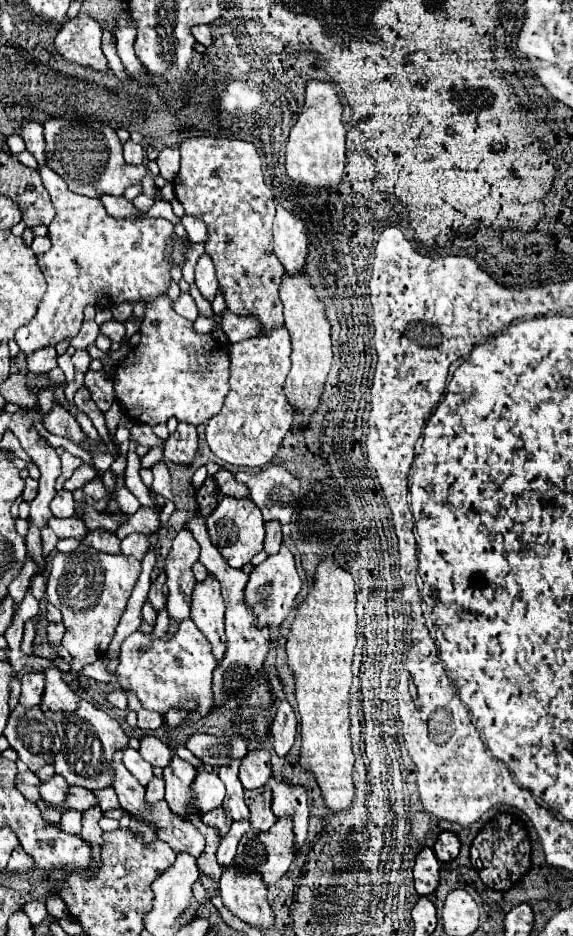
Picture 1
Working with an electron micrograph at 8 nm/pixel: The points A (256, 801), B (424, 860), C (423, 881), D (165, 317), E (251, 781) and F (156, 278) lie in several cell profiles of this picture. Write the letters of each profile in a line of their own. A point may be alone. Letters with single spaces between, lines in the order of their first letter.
A
B C
D
E
F

